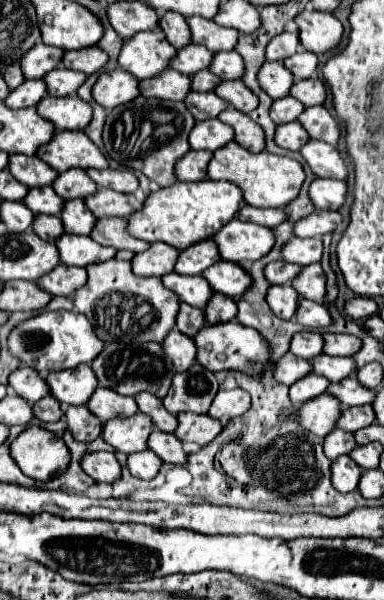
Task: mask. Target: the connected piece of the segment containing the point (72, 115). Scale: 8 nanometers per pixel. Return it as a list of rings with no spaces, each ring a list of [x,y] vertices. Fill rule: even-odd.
[[[70,95],[68,99],[52,99],[46,97],[40,101],[36,111],[52,121],[56,129],[72,129],[72,131],[84,131],[90,125],[92,119],[92,107],[82,101],[78,95]]]

